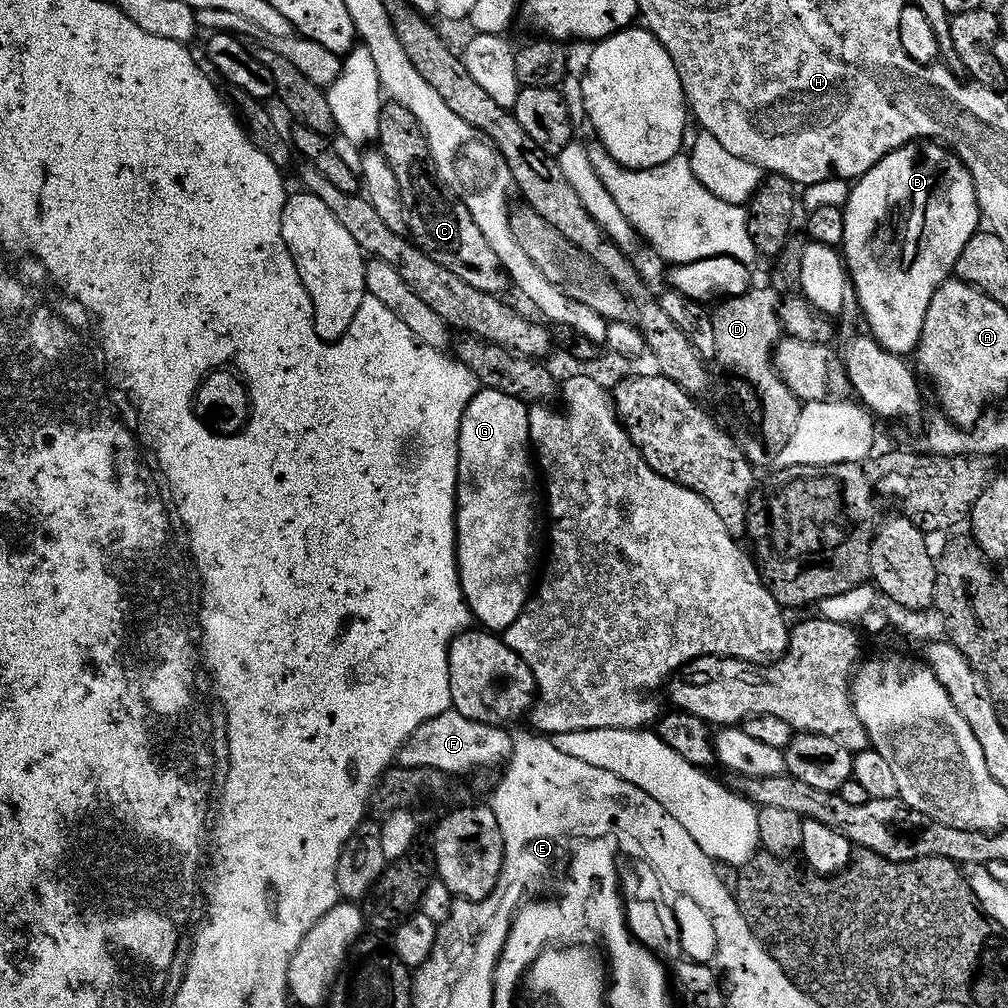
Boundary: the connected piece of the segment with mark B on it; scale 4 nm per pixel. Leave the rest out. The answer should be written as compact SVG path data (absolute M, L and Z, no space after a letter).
M913 142L904 144L901 148L895 148L892 152L887 152L880 161L870 170L863 172L860 177L851 185L848 192L848 201L842 204L846 213L846 231L844 233L844 243L842 245L842 259L846 265L846 275L850 281L851 291L856 292L856 300L860 303L860 312L864 315L864 320L868 323L867 331L872 339L881 344L886 351L897 354L908 354L915 349L916 343L922 334L922 322L926 318L926 310L930 306L930 298L934 298L934 290L942 281L949 279L950 273L955 269L958 262L958 254L962 254L962 246L970 242L970 238L978 231L982 224L980 207L976 191L972 185L972 175L966 170L955 152L951 152L943 144L935 142Z

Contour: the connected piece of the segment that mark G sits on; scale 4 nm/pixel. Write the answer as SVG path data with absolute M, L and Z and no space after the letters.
M481 387L480 391L474 394L474 398L466 406L466 410L462 414L462 422L460 423L460 432L458 438L458 470L456 471L456 567L460 574L460 588L464 591L464 600L468 604L468 611L473 617L476 616L481 620L483 627L488 630L503 630L510 626L510 622L514 622L514 618L518 618L518 614L524 608L524 603L528 601L530 589L534 584L534 576L532 580L532 551L536 548L536 480L538 484L538 472L534 467L534 456L530 451L528 439L528 409L529 405L525 401L518 398L510 398L510 394L502 394L502 390L494 390L493 388Z

